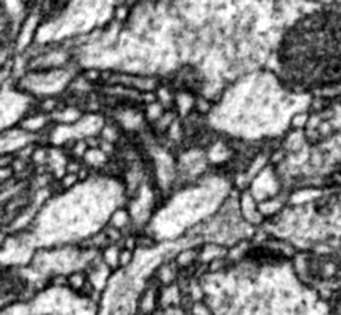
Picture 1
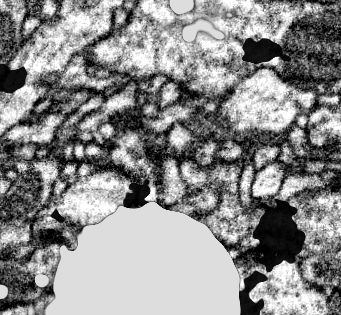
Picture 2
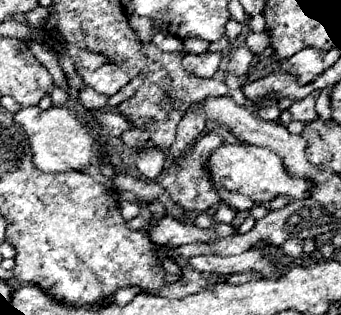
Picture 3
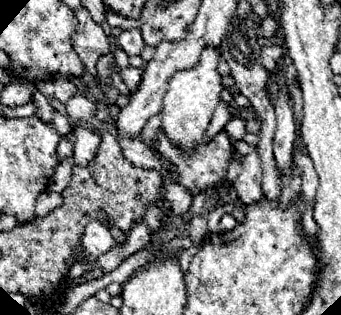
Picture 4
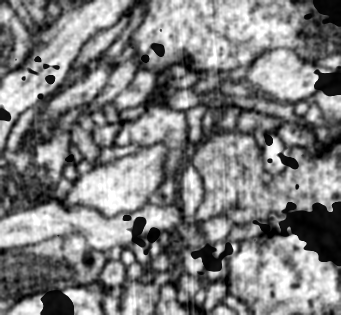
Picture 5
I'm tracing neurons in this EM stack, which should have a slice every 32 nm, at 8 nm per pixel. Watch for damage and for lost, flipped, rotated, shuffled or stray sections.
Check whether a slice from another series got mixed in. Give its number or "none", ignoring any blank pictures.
none

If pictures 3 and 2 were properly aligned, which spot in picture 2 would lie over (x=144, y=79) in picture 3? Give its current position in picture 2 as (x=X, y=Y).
(x=241, y=202)

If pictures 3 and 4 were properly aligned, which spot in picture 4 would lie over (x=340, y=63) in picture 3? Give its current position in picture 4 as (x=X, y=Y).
(x=85, y=5)

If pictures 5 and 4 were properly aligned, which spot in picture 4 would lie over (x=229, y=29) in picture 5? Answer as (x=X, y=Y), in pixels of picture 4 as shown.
(x=223, y=292)

